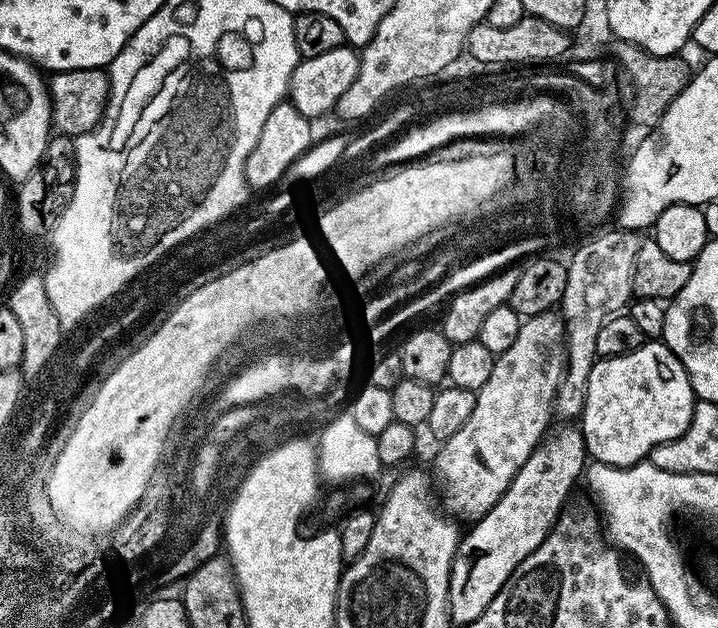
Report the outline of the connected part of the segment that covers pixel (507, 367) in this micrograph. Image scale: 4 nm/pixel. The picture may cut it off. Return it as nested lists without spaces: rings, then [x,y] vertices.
[[[555,311],[527,317],[521,323],[518,338],[514,338],[514,346],[496,356],[494,370],[490,370],[486,386],[482,386],[476,393],[474,414],[470,414],[466,426],[462,426],[458,434],[454,434],[439,445],[435,479],[438,481],[439,495],[440,492],[444,495],[442,508],[445,513],[451,514],[460,522],[463,520],[475,522],[481,520],[496,505],[498,498],[502,498],[502,494],[510,486],[518,470],[522,470],[526,458],[530,458],[530,454],[544,439],[549,429],[548,418],[554,414],[556,391],[565,371],[566,345],[563,319]]]

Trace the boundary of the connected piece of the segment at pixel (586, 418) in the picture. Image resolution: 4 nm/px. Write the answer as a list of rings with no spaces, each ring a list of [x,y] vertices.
[[[646,342],[638,350],[618,358],[597,359],[588,375],[586,402],[578,420],[578,427],[584,433],[587,455],[597,464],[609,464],[615,468],[626,468],[647,461],[654,446],[662,446],[662,442],[678,438],[686,426],[690,426],[692,407],[697,399],[688,371],[663,342]]]

